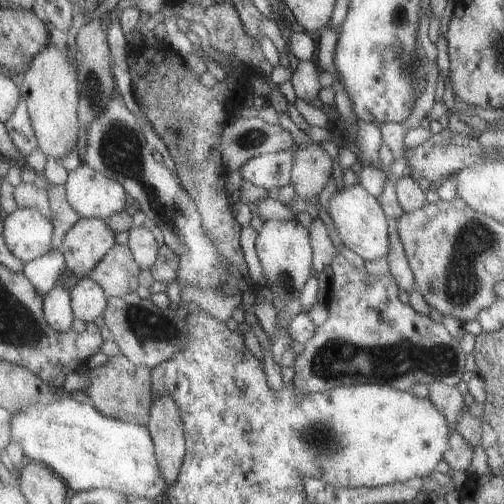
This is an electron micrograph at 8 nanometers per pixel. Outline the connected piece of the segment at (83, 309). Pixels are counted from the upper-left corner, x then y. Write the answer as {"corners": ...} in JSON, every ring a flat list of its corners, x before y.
{"corners":[[82,278,71,290,75,318,91,323,104,316,108,308,108,295,92,278]]}

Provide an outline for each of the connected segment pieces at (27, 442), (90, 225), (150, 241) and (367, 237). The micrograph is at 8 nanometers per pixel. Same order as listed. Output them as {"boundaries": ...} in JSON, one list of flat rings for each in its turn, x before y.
{"boundaries":[[[67,395,53,404,31,404,13,414,11,429,11,441,21,445,26,458,49,466,69,482,75,493,112,488,155,501,169,488,165,476,161,476,161,464,157,462,149,428,109,418,84,398]],[[81,218,69,229,61,250,66,258,66,268,77,276,87,276,117,245,117,232,107,220]],[[144,225,129,231,128,245,142,270,150,269,159,258,161,245,155,234]],[[361,183,357,186,344,185,337,190,327,204,329,216,335,222,337,232,343,238,343,244,349,250,359,255,365,262,373,262,379,258,387,258,391,250,391,238,389,238,389,221,381,203,373,194,369,194]]]}

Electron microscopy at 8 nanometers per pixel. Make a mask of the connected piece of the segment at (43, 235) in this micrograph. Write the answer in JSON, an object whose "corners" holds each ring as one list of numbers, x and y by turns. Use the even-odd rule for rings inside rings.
{"corners":[[19,208,2,220,7,246,17,258,29,262,53,249,54,224,38,208]]}

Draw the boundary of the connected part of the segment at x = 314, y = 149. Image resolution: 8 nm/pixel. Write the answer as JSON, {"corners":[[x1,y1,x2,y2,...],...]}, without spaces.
{"corners":[[319,143,301,145,293,162,292,186,295,196,311,200,323,192,333,174,333,159]]}

